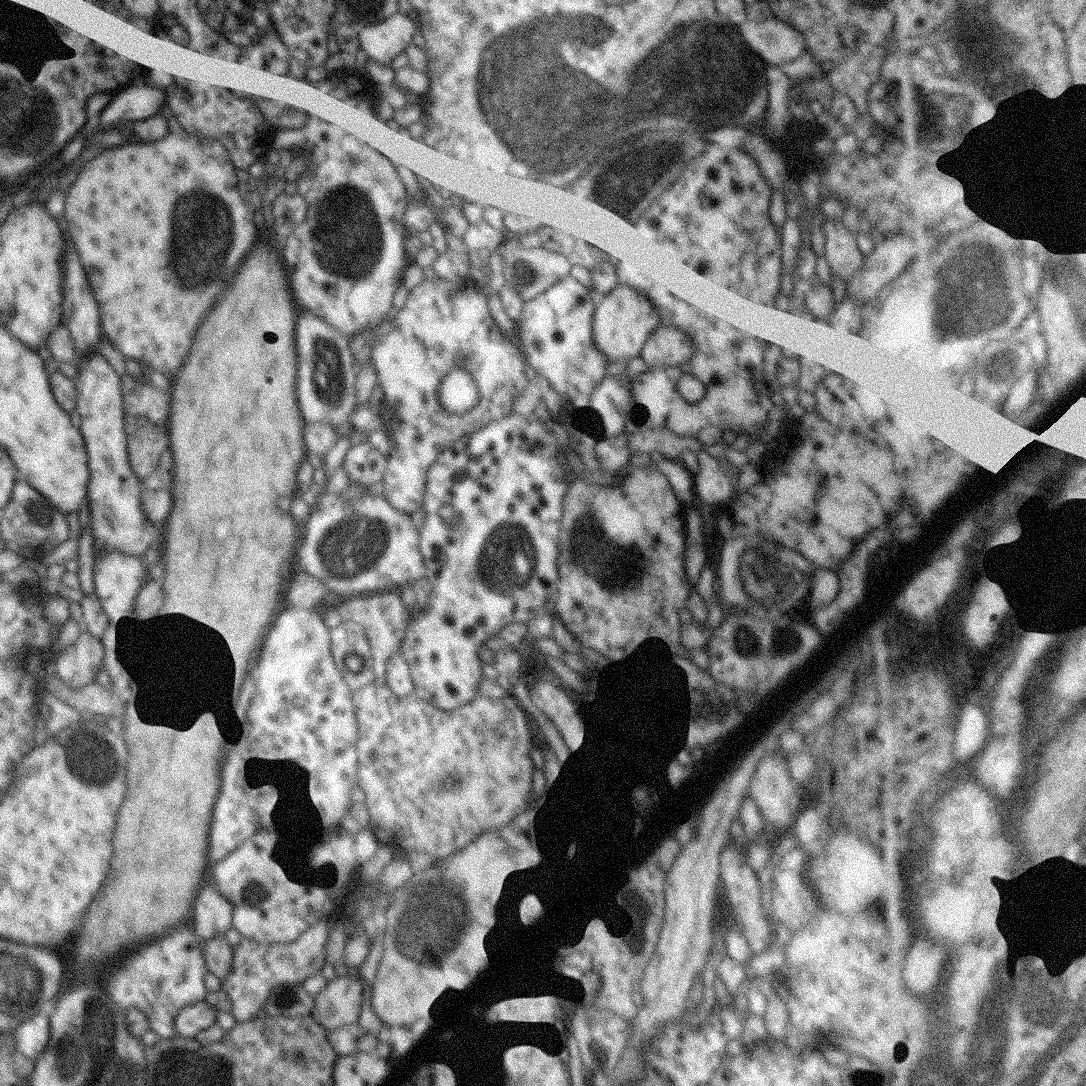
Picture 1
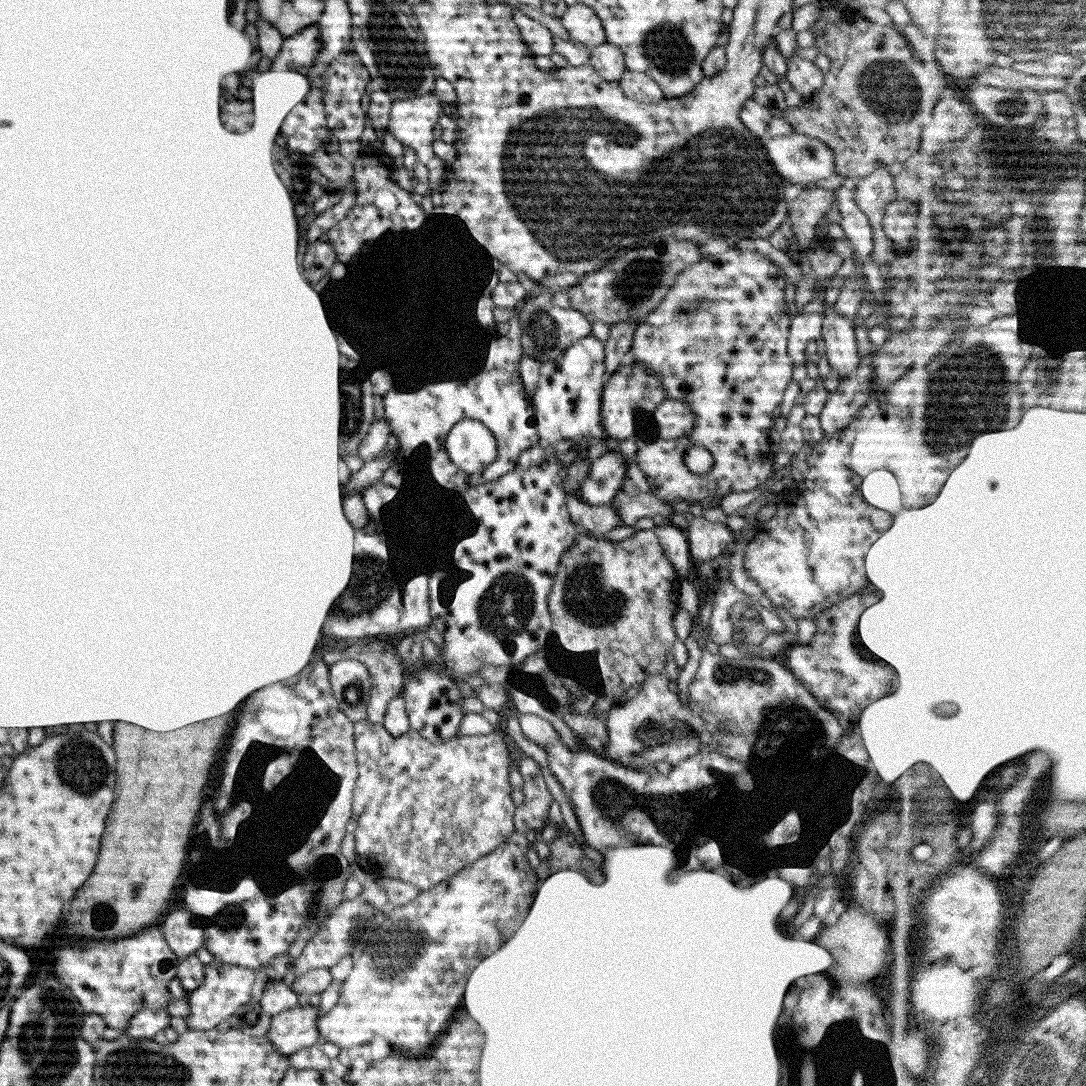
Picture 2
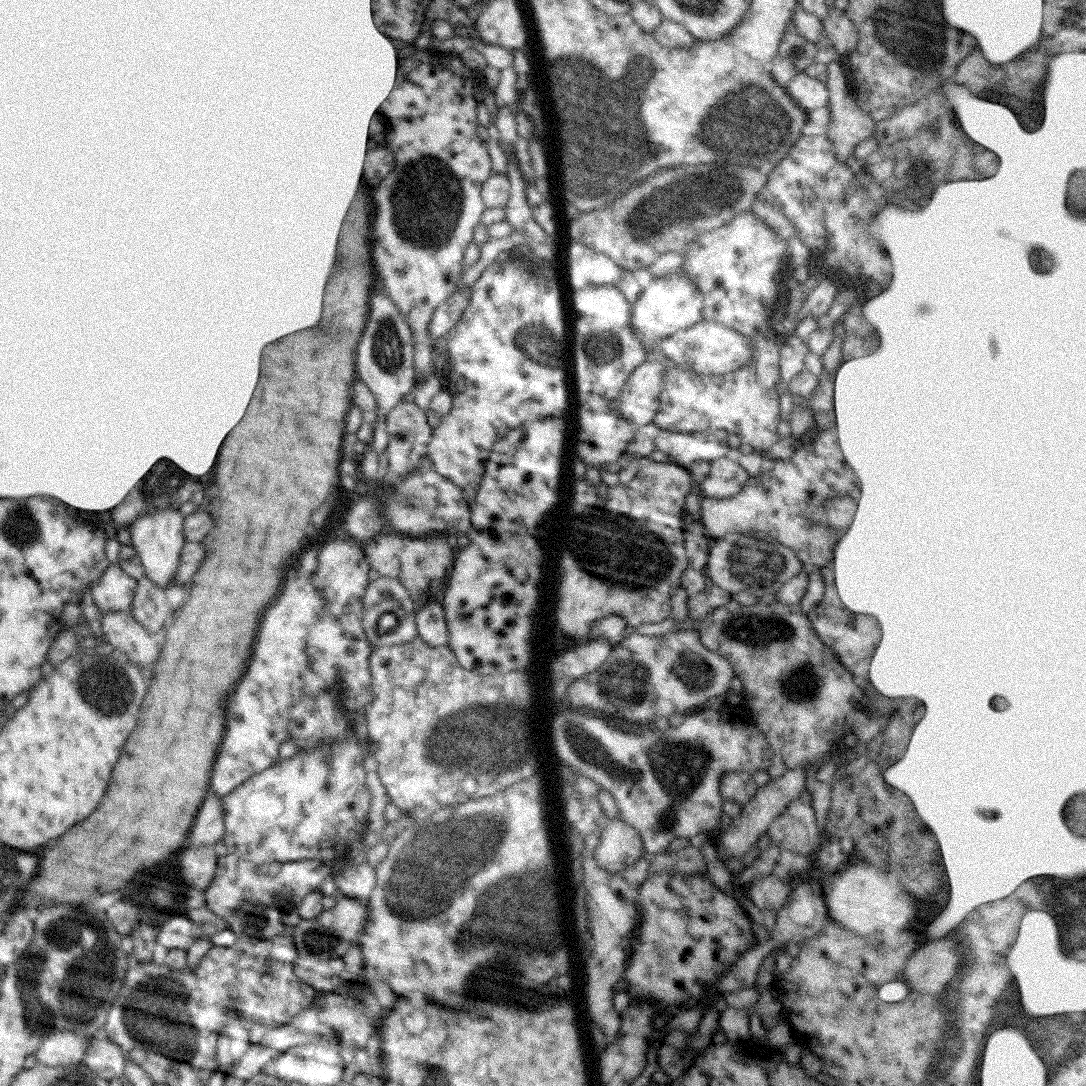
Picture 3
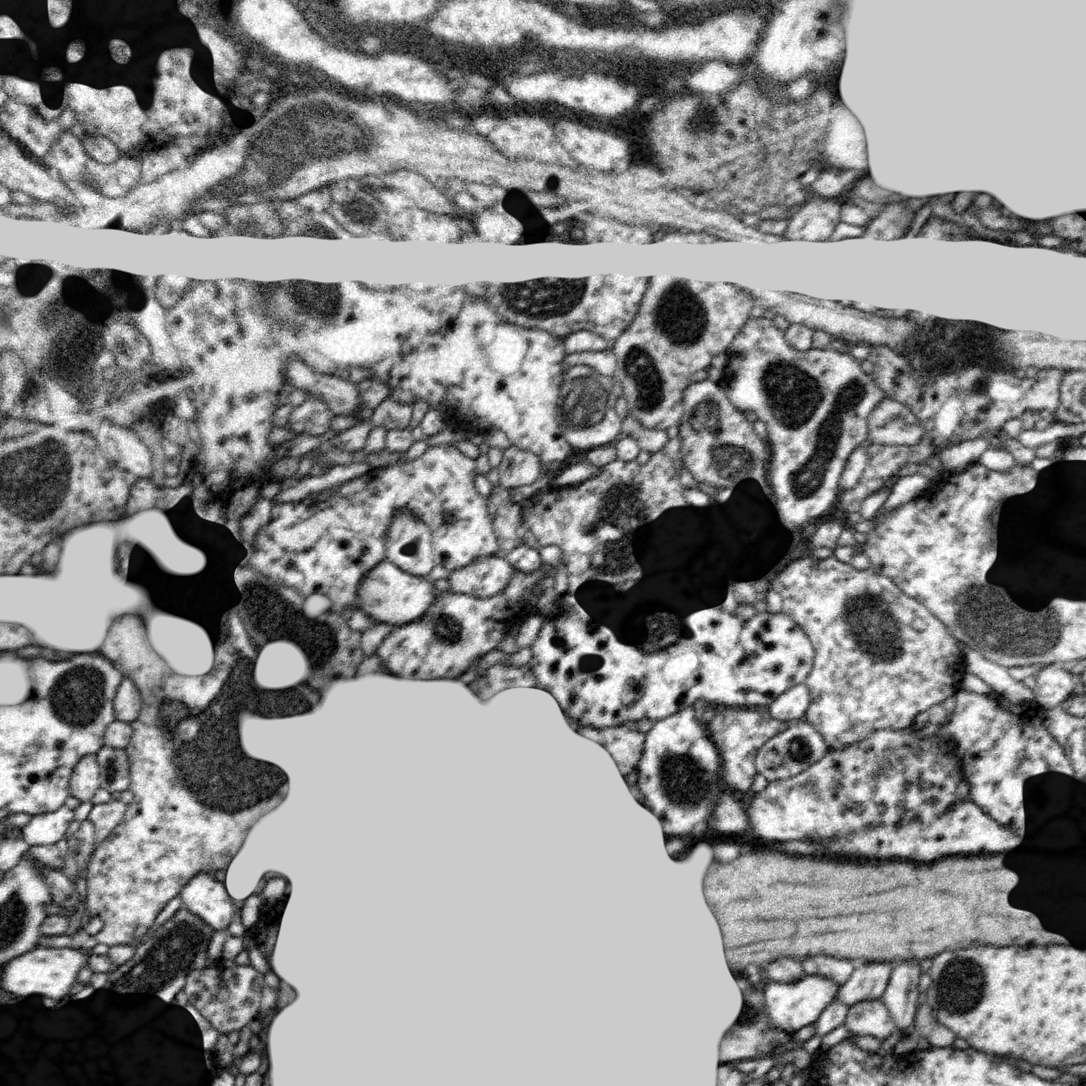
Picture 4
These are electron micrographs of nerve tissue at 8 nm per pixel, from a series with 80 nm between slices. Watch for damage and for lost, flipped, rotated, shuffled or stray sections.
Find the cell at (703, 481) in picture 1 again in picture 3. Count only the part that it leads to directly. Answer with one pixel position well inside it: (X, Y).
(727, 478)

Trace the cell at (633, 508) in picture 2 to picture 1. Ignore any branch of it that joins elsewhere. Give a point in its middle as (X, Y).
(672, 446)

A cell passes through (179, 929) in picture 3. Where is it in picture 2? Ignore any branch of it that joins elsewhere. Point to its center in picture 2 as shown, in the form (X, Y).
(147, 1024)

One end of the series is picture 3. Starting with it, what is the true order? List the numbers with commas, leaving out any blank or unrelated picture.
3, 4, 1, 2

